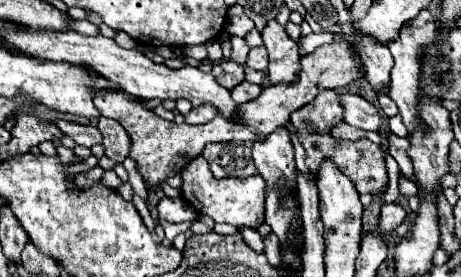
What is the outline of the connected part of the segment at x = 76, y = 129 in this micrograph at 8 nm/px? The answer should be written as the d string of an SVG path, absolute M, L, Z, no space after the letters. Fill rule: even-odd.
M58 120L56 124L66 136L70 136L80 146L92 148L94 144L102 144L102 134L94 126L80 126L80 124L66 122L66 120Z

